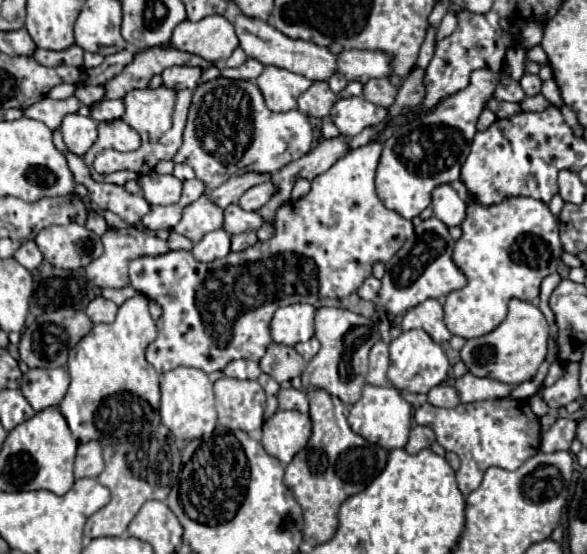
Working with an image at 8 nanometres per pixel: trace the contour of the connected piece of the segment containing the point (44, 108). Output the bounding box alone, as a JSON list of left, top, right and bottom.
[23,96,81,130]

